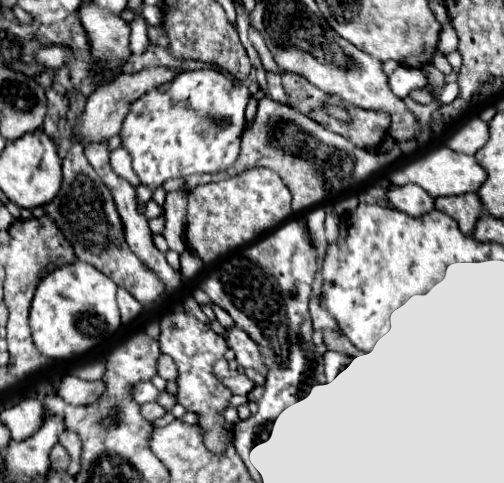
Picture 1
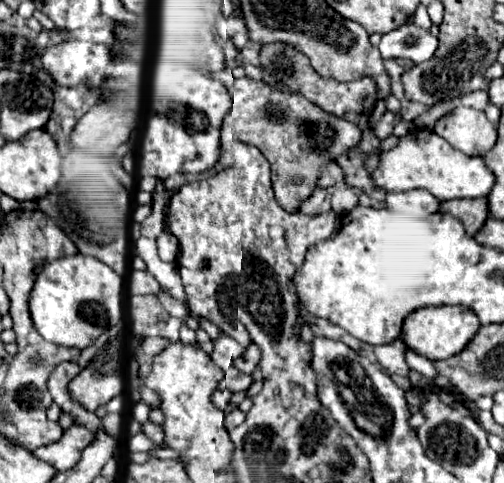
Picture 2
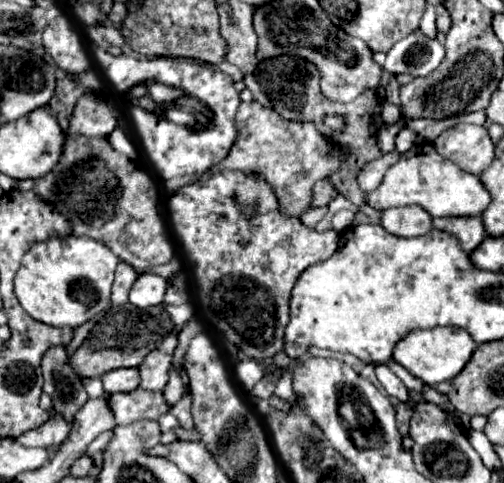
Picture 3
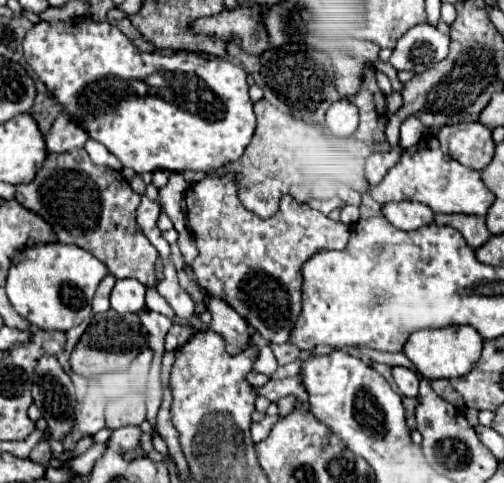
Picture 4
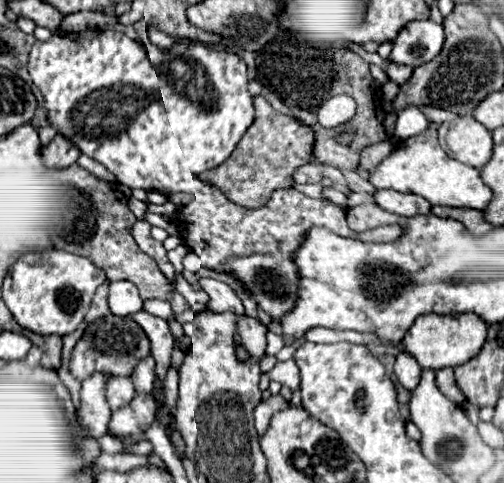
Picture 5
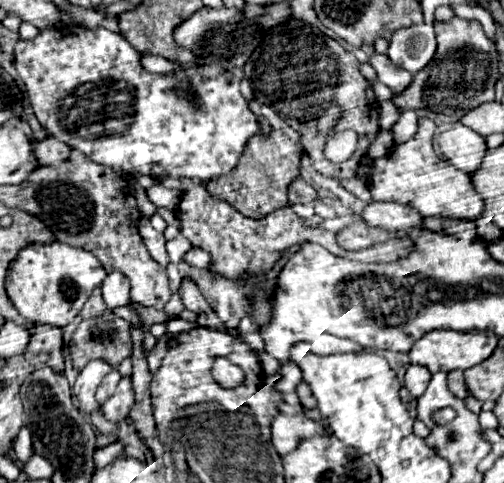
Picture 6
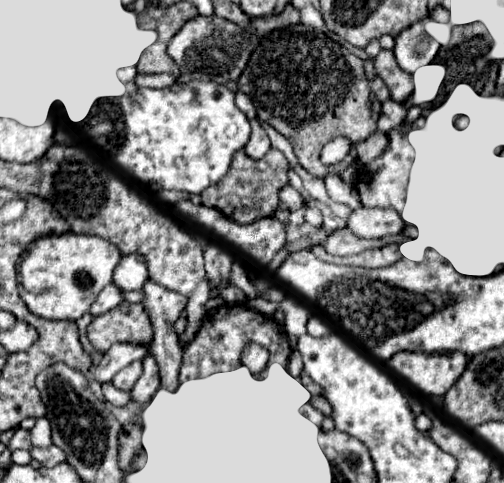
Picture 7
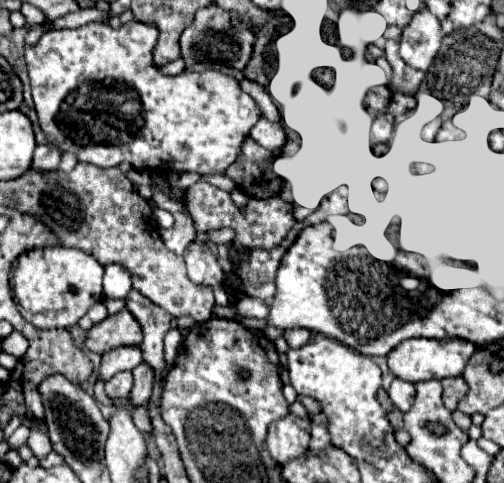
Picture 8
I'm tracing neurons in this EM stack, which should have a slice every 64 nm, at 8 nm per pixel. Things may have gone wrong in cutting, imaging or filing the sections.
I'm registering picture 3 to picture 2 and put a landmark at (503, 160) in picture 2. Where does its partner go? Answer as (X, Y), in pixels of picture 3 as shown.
(503, 176)

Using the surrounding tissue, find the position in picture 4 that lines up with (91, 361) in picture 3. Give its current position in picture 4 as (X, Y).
(79, 367)

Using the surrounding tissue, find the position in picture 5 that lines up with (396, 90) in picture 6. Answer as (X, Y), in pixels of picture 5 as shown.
(402, 83)

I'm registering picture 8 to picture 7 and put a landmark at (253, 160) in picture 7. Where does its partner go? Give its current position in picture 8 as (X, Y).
(267, 144)

